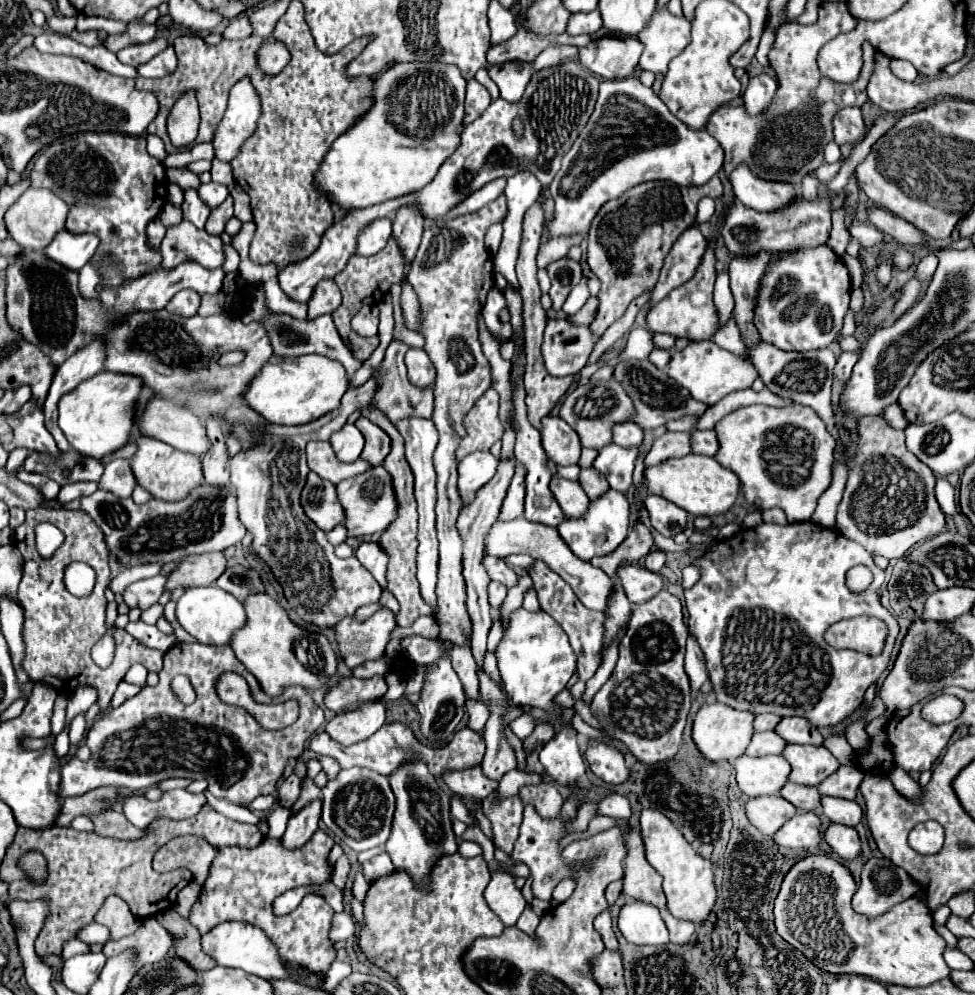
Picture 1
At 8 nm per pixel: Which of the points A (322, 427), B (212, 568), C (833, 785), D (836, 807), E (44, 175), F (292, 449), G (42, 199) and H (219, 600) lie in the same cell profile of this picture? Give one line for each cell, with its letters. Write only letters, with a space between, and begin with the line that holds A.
A F
B
C
D
E
G
H

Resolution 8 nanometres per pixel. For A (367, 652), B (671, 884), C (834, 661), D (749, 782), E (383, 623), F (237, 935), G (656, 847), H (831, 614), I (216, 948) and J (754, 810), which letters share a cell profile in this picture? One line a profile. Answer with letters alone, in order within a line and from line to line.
A E
B G
C H
D
F I
J

